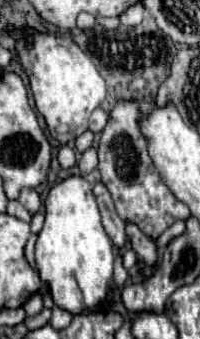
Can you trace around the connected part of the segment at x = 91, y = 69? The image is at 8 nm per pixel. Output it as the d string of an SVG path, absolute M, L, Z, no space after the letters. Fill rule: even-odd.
M31 32L31 36L33 46L17 42L17 52L21 66L29 76L35 106L45 122L49 122L49 134L61 144L69 144L87 130L91 112L105 100L105 80L71 38L39 32Z

